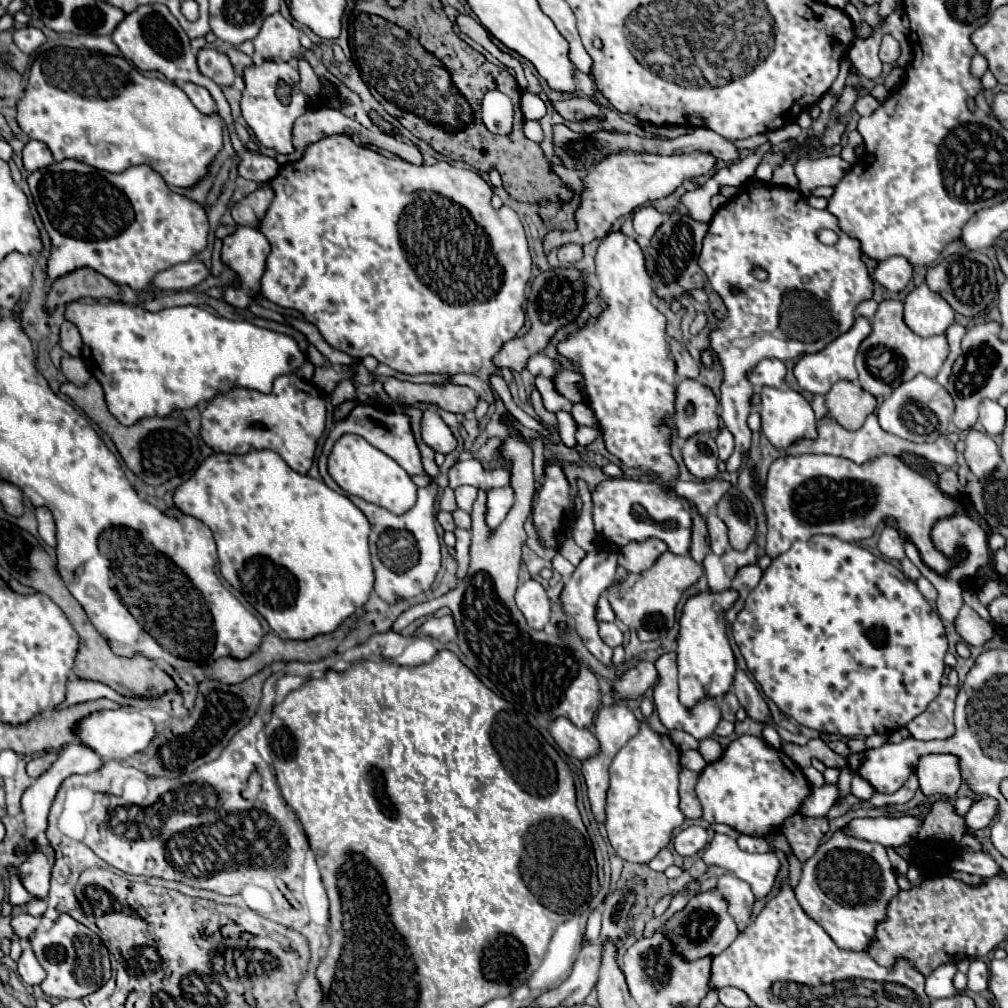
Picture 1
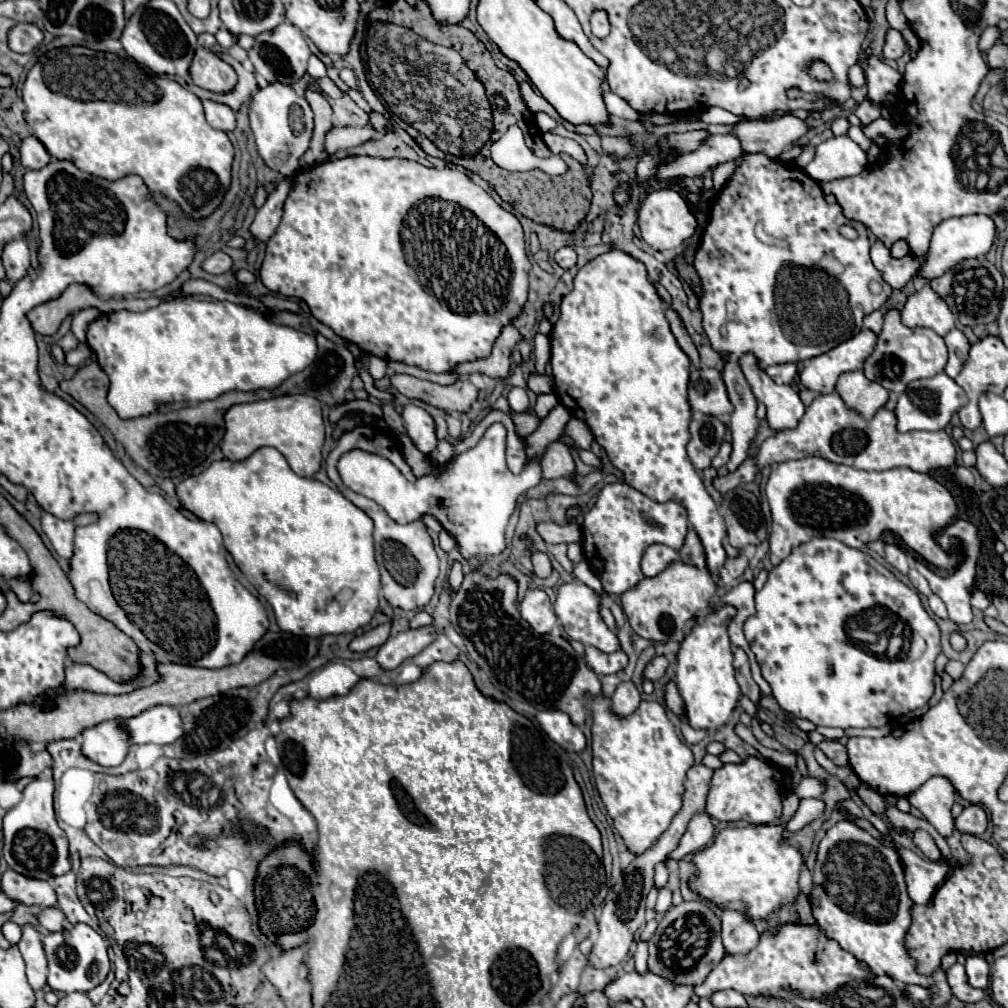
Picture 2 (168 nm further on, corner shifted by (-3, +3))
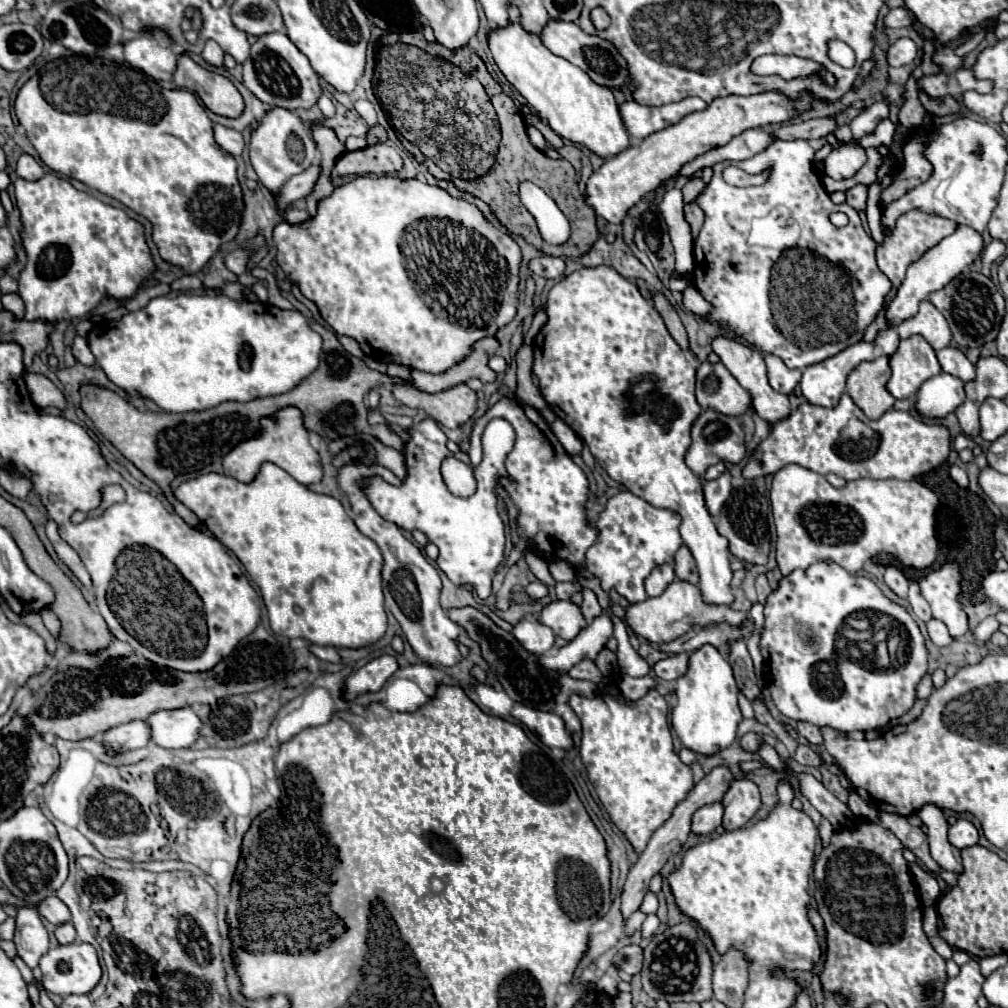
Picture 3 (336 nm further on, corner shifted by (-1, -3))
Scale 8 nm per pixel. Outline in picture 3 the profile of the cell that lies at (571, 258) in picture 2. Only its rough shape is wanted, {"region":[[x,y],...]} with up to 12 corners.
{"region":[[536,257],[528,263],[534,275],[556,279],[564,275],[564,259]]}

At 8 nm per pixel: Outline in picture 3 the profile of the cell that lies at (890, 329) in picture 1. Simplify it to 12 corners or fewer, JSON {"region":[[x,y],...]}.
{"region":[[922,335],[902,339],[890,357],[886,387],[896,399],[916,395],[940,373]]}

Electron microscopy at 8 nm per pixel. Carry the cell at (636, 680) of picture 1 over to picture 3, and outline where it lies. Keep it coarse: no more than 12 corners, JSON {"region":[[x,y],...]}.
{"region":[[688,653],[672,655],[654,665],[660,679],[674,681],[688,669]]}

